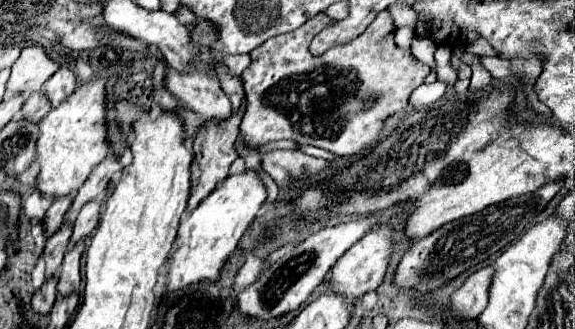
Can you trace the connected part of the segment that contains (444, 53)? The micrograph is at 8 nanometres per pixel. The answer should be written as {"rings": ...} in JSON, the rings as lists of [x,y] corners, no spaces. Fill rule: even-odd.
{"rings":[[[438,46],[434,54],[437,79],[446,81],[449,86],[454,86],[458,79],[457,72],[451,67],[452,50],[449,46]]]}

